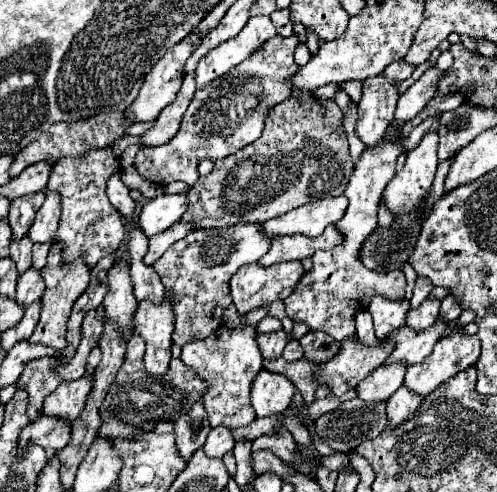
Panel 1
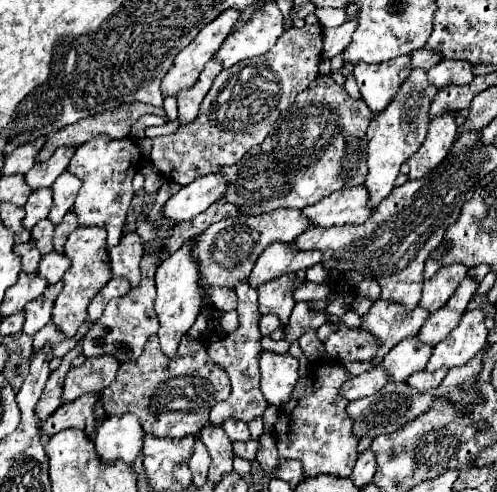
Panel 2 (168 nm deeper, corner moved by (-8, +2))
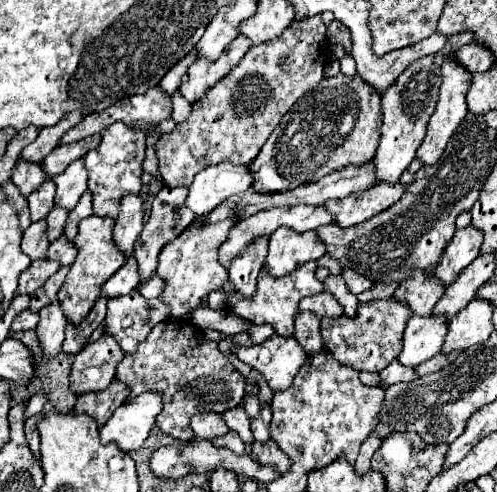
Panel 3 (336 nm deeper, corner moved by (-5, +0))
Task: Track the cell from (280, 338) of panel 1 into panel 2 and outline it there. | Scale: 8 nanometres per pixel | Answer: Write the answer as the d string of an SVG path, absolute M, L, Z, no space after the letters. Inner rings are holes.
M298 302L292 310L292 316L290 316L290 322L288 326L284 328L286 330L286 340L294 342L298 340L308 328L318 328L322 324L326 324L330 320L330 316L324 312L324 310L316 310L316 308L310 308L308 302Z

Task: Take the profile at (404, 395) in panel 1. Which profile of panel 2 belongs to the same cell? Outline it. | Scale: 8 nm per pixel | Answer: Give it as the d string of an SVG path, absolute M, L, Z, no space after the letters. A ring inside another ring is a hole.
M422 370L422 372L416 372L412 374L408 380L406 380L410 386L414 386L418 392L424 392L432 386L438 386L442 382L442 378L436 378L434 372L428 372L428 370Z

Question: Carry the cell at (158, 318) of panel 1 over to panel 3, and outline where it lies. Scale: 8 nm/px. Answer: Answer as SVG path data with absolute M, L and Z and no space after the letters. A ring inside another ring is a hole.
M229 218L213 226L199 226L199 222L195 220L189 228L185 228L185 232L181 232L177 240L169 242L161 250L157 276L165 280L165 286L159 298L169 306L171 320L181 320L191 314L197 306L201 306L203 300L207 300L213 290L221 290L223 282L227 282L227 272L225 268L221 270L221 264L217 260L217 248L235 222L235 218Z

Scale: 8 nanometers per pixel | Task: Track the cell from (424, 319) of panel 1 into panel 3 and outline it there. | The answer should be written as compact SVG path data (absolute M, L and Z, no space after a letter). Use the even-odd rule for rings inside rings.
M473 226L457 230L441 256L441 264L435 268L435 278L443 286L453 284L453 280L459 278L461 270L467 268L473 258L477 258L479 246L481 246L481 234L473 232Z

